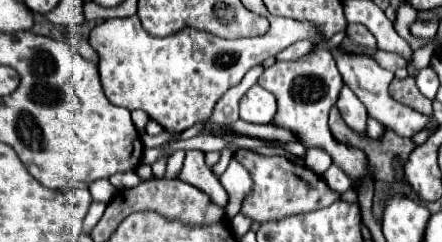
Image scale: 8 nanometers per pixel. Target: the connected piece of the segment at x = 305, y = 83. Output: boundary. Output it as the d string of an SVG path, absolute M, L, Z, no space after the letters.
M313 51L301 57L299 61L273 63L269 69L265 69L257 83L277 95L277 117L273 119L275 125L285 125L285 129L297 131L299 143L303 143L307 149L325 149L331 155L333 163L349 175L353 185L373 181L373 177L365 173L365 153L361 153L361 149L349 149L349 145L341 145L341 141L333 141L333 135L327 127L329 109L337 103L337 97L341 95L343 87L341 73L329 51Z

